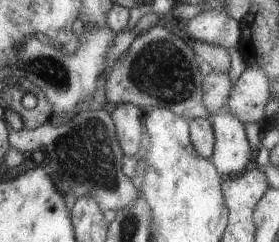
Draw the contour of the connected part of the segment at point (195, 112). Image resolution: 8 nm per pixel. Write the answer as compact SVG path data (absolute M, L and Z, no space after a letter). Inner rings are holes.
M156 24L134 37L128 49L114 61L104 81L104 97L108 108L128 103L144 111L168 109L186 121L206 118L208 113L202 105L203 77L190 40Z

